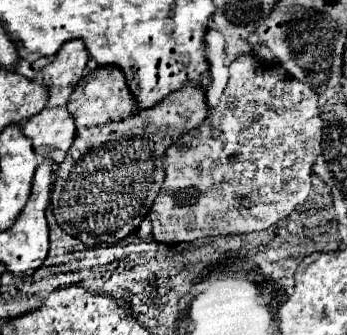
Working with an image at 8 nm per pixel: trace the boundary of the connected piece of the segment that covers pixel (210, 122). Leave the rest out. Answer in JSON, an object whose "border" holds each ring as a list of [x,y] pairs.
{"border":[[[239,55],[229,65],[229,83],[223,91],[223,97],[217,107],[213,107],[217,113],[209,113],[209,117],[195,129],[191,129],[187,135],[183,135],[179,141],[175,141],[167,153],[165,153],[165,181],[161,187],[161,193],[157,195],[153,203],[153,237],[161,243],[181,243],[181,241],[195,241],[207,235],[225,235],[225,233],[245,233],[245,231],[259,231],[275,225],[277,221],[291,215],[291,211],[301,205],[311,189],[311,167],[321,153],[321,129],[325,125],[321,111],[319,111],[319,95],[313,87],[307,83],[301,83],[293,75],[289,75],[277,61],[267,61],[255,55]]]}

